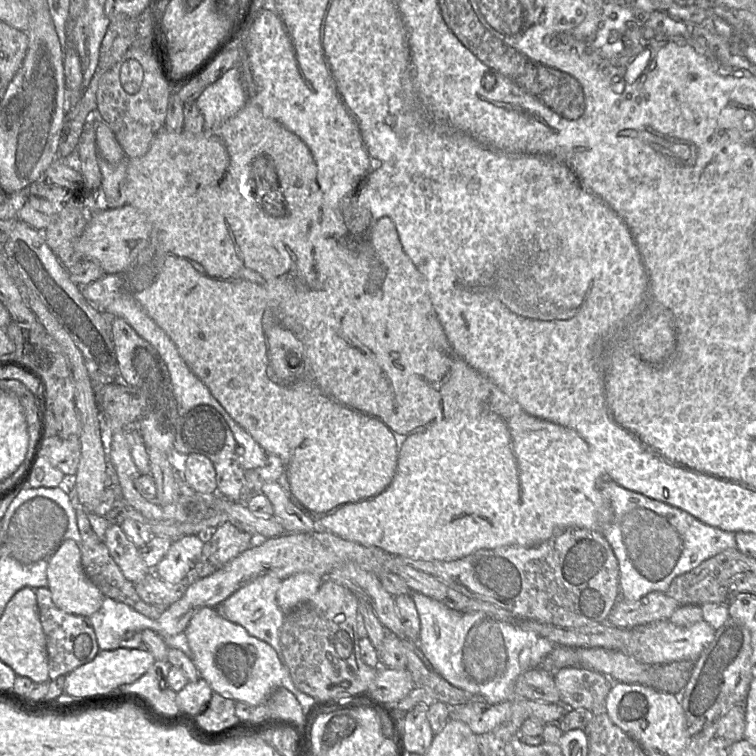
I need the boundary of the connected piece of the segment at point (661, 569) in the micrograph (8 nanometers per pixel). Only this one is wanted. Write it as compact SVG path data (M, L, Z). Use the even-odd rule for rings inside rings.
M608 478L602 491L611 503L612 520L601 533L618 560L619 599L638 601L654 591L665 593L677 576L724 550L737 548L734 532L704 524L677 507L623 488Z

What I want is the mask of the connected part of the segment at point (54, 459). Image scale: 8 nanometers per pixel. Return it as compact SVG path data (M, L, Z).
M58 436L42 439L37 449L37 459L40 456L46 457L66 477L73 476L80 462L80 439L79 437L62 438Z

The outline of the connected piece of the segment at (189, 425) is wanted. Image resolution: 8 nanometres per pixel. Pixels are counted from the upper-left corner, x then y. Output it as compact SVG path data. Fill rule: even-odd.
M198 405L177 419L174 449L184 457L194 453L207 457L216 472L216 493L233 501L241 501L245 495L245 470L240 464L237 447L225 419L209 405Z

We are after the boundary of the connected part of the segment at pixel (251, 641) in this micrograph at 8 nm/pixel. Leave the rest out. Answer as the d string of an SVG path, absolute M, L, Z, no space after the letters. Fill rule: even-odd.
M215 607L200 608L190 619L184 633L199 676L207 681L214 693L255 707L264 704L276 689L282 687L285 665L279 660L277 652L268 643L250 635L242 626L227 620Z

